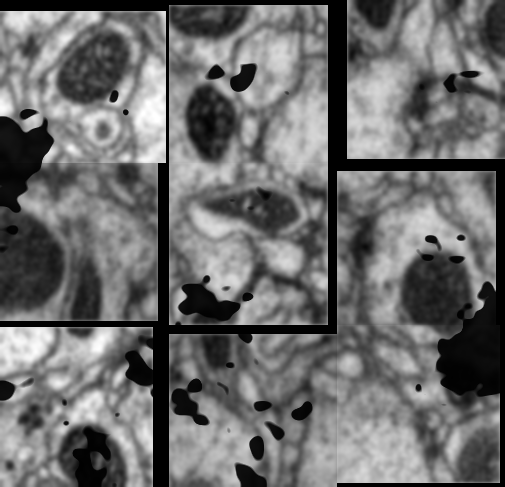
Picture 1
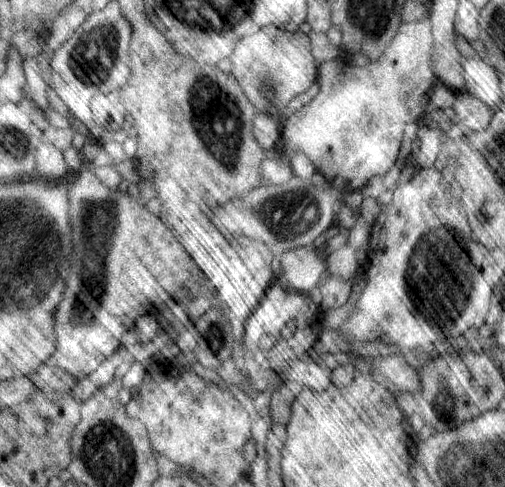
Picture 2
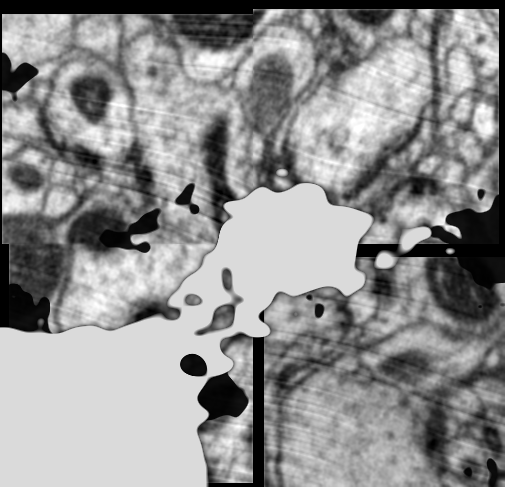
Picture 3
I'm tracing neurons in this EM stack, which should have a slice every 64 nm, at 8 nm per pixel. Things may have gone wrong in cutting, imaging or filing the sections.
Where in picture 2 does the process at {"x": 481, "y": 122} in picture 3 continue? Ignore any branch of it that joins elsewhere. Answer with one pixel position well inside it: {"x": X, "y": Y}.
{"x": 481, "y": 78}

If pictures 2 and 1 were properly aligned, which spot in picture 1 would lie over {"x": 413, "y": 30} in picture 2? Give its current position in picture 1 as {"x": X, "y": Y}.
{"x": 414, "y": 21}

